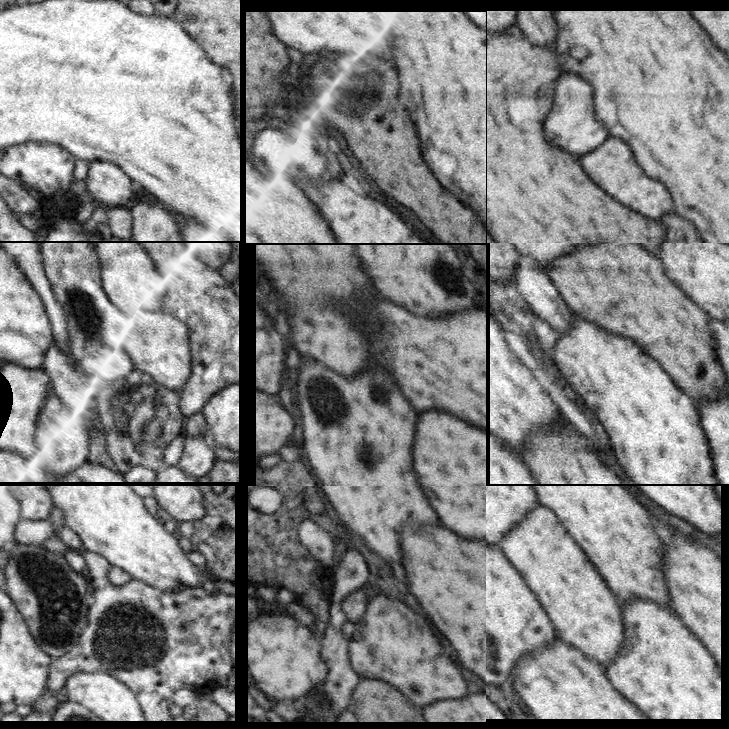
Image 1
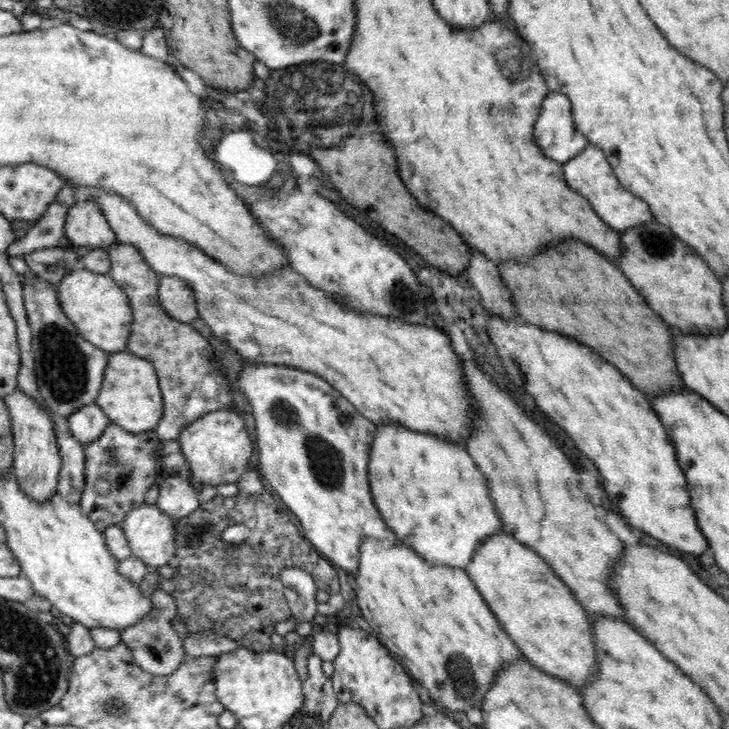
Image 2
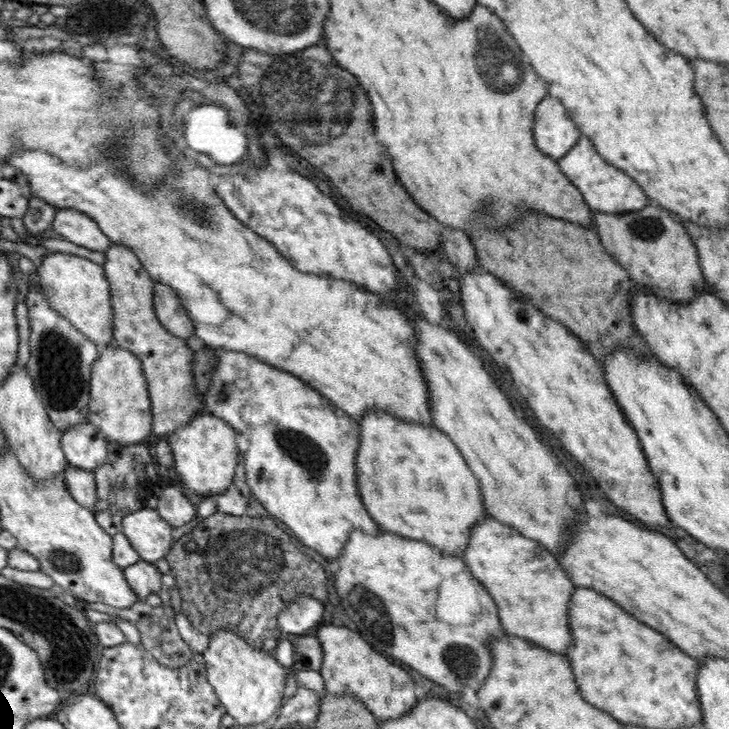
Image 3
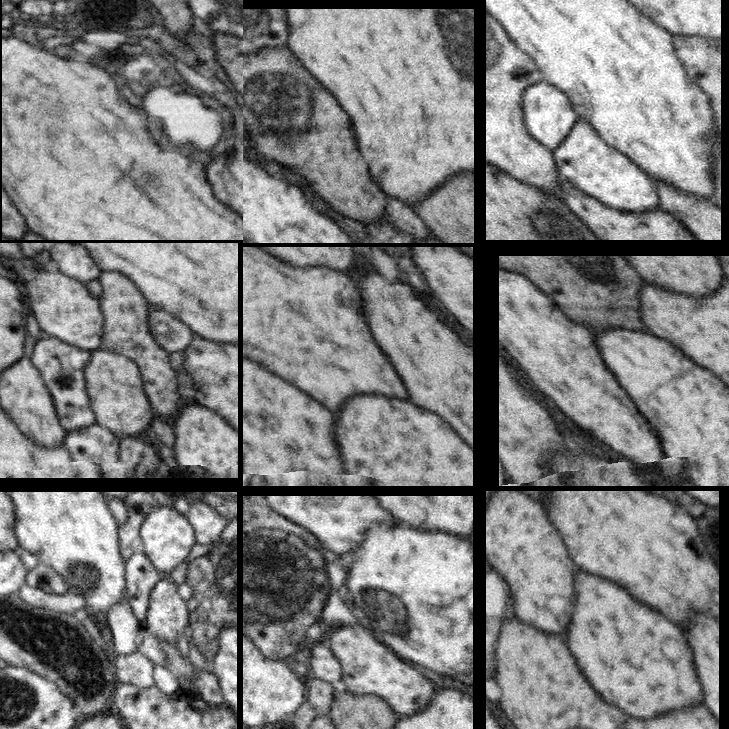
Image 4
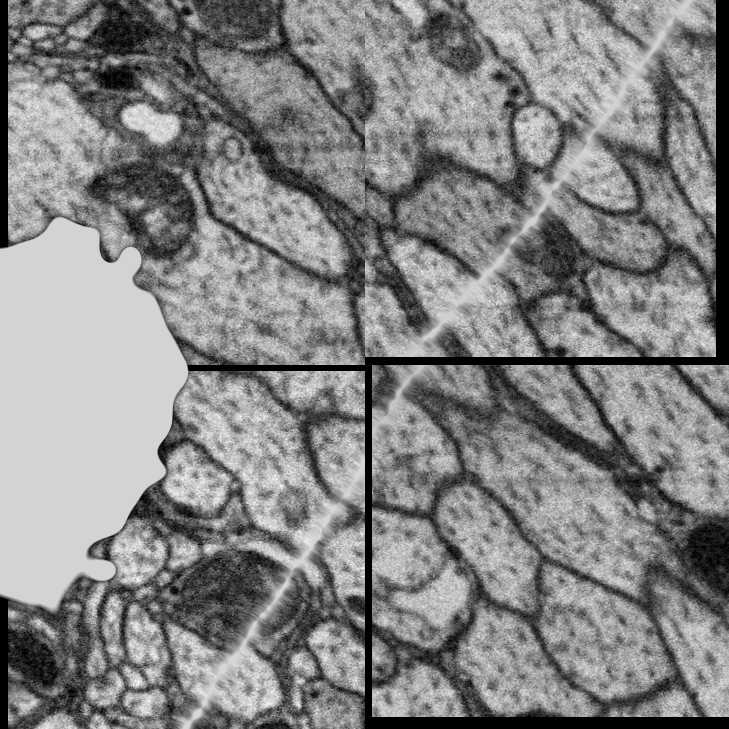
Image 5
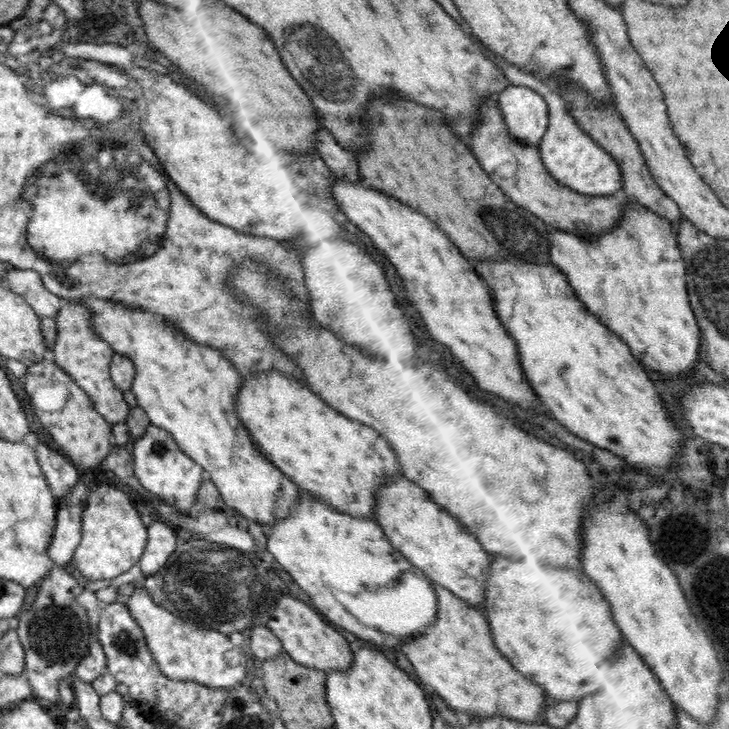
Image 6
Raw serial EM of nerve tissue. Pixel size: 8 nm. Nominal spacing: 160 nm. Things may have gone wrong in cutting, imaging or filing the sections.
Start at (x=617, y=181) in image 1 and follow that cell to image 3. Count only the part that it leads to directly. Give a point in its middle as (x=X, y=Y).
(x=605, y=188)

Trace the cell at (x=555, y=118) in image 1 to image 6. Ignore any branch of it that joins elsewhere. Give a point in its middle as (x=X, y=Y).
(x=526, y=113)

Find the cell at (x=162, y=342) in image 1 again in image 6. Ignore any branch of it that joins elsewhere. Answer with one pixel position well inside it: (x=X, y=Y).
(x=67, y=412)

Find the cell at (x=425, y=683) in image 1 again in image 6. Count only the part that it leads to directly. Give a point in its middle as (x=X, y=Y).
(x=308, y=639)

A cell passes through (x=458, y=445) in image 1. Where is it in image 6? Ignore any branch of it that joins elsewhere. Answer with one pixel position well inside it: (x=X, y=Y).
(x=315, y=449)

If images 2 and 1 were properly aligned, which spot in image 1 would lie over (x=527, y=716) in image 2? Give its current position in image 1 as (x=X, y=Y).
(x=545, y=672)

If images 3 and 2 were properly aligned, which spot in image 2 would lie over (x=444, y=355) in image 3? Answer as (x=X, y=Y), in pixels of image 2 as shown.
(x=449, y=351)

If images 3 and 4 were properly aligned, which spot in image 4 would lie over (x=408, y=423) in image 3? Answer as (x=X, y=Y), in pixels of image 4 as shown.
(x=407, y=417)

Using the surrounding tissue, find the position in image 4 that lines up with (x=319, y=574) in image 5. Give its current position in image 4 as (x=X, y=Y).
(x=337, y=568)

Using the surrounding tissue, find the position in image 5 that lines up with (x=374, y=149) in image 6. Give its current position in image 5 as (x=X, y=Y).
(x=392, y=166)

